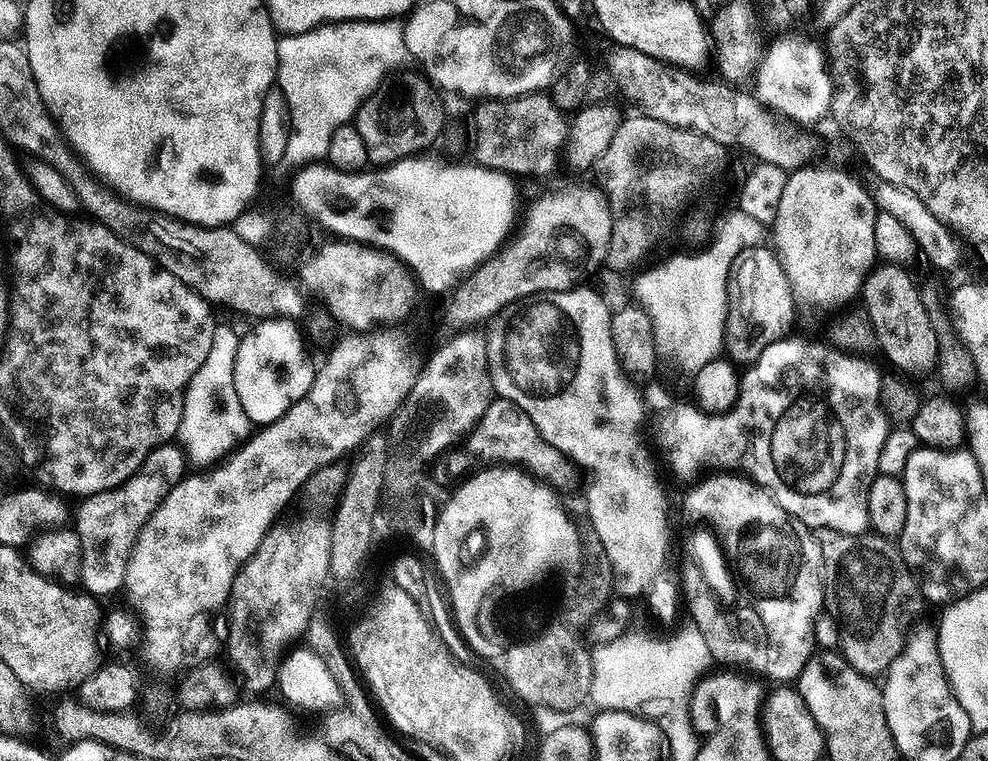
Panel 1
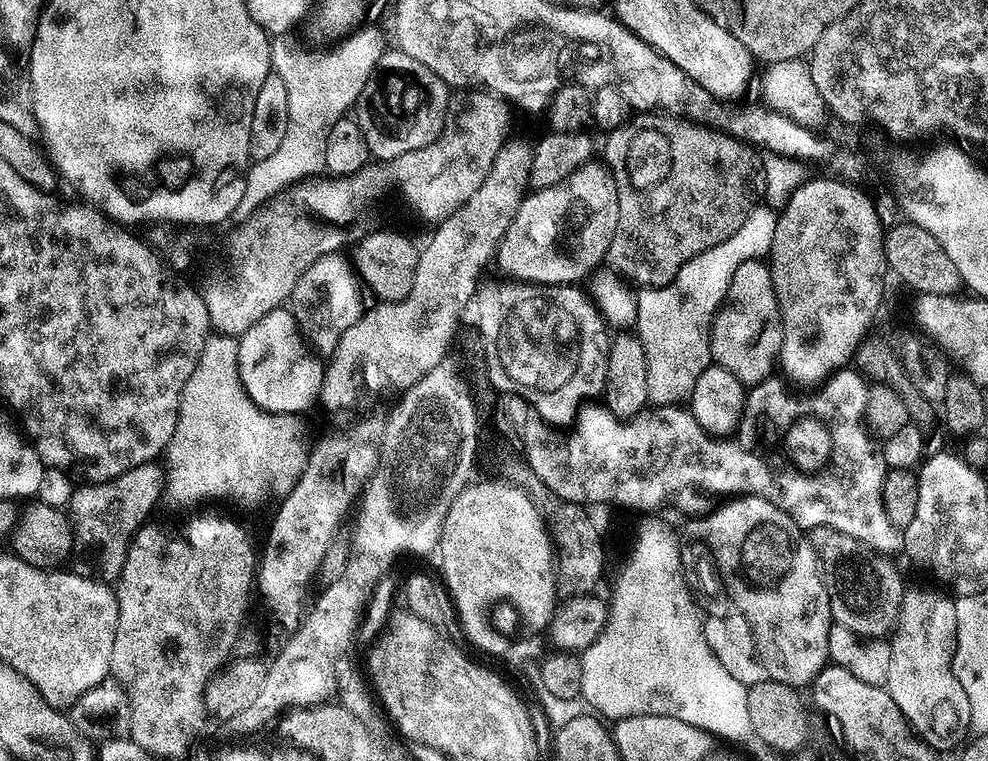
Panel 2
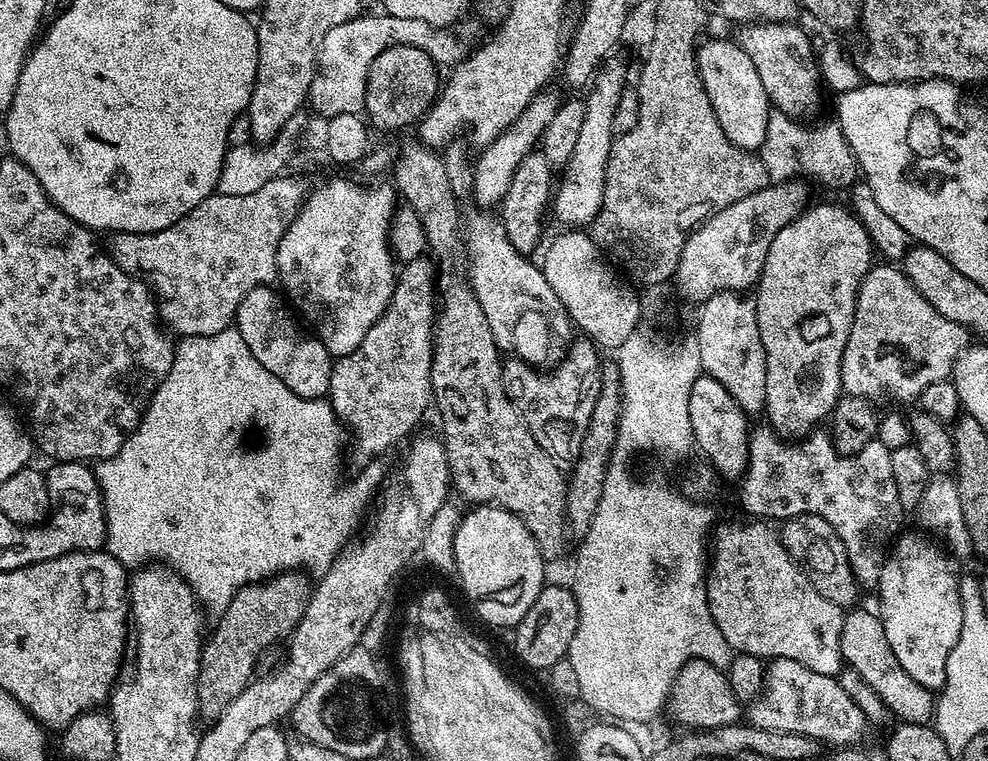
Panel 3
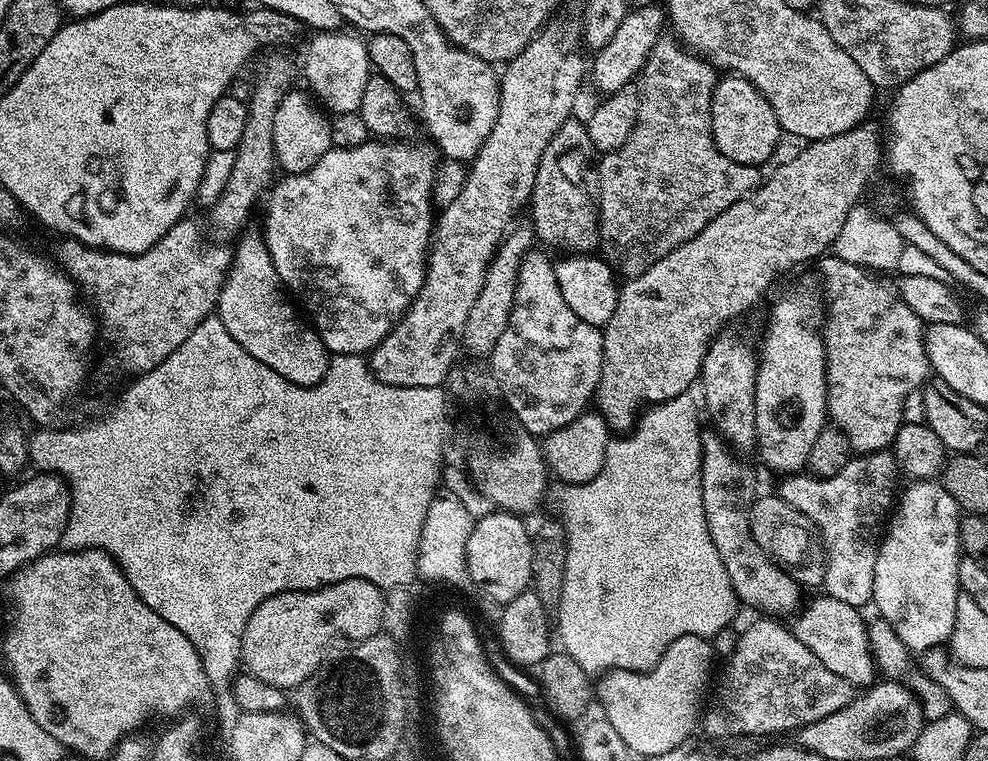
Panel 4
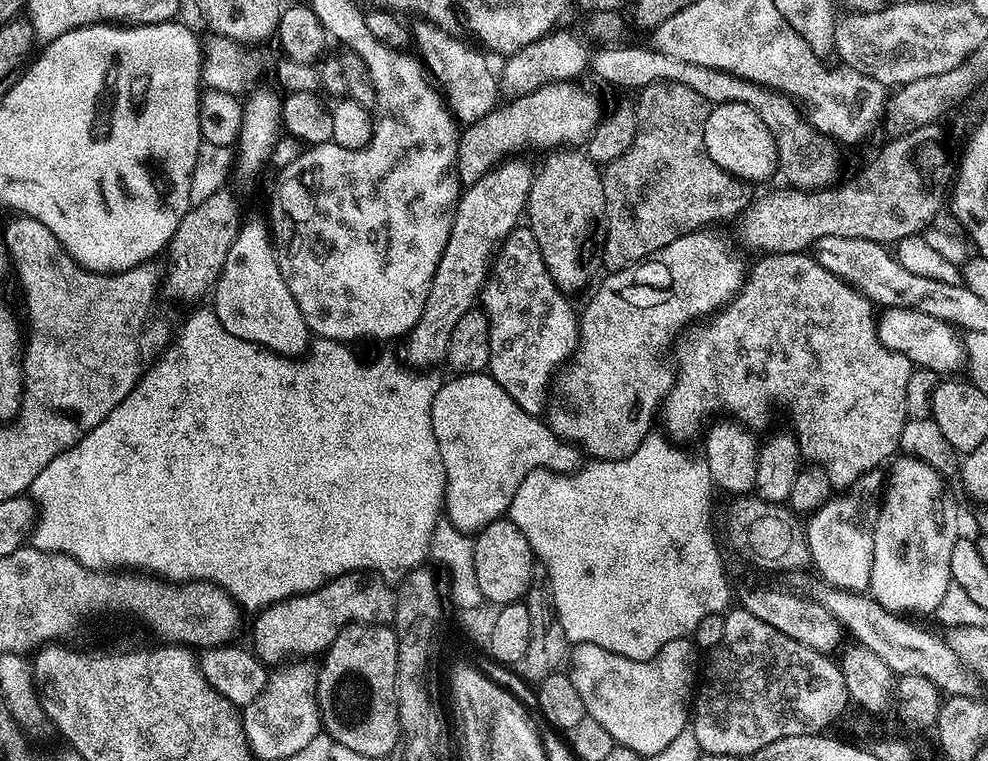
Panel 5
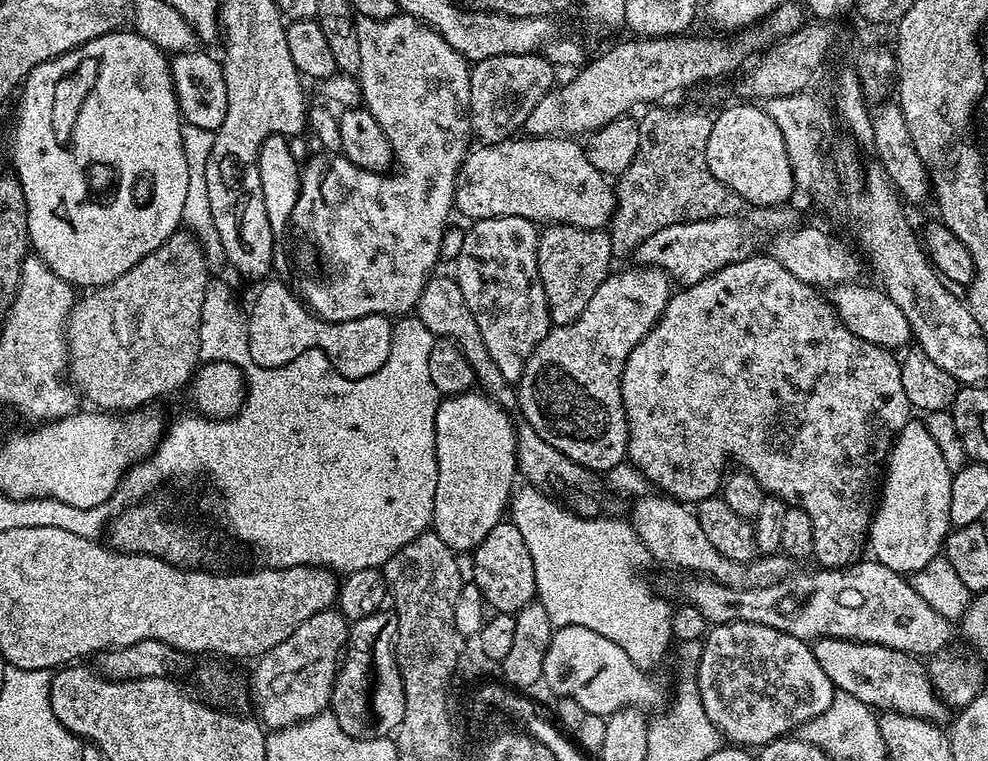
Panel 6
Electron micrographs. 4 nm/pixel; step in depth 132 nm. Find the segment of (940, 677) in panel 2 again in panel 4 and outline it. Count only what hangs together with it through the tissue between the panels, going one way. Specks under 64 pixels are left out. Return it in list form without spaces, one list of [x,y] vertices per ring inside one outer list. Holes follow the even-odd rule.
[[[913,480],[907,485],[909,488],[899,493],[898,499],[894,504],[894,511],[891,513],[890,519],[886,524],[886,531],[883,533],[880,542],[880,553],[876,559],[874,566],[874,594],[872,595],[872,604],[877,608],[879,619],[890,622],[890,626],[894,630],[894,634],[898,634],[898,638],[908,648],[909,653],[925,654],[932,648],[938,648],[947,645],[952,638],[954,630],[954,610],[958,606],[958,598],[962,594],[960,591],[960,583],[958,582],[958,566],[960,565],[960,522],[962,519],[962,509],[958,506],[958,502],[954,502],[954,498],[950,498],[948,491],[944,489],[944,485],[936,480]]]

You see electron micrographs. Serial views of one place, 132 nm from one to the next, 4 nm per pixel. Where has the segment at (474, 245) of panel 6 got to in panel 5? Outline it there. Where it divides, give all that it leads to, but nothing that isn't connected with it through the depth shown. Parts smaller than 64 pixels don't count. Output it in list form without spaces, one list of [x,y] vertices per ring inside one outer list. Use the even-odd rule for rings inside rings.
[[[517,226],[499,245],[478,300],[490,326],[487,371],[522,410],[540,416],[554,373],[575,351],[578,312],[550,278],[542,250],[527,226]]]

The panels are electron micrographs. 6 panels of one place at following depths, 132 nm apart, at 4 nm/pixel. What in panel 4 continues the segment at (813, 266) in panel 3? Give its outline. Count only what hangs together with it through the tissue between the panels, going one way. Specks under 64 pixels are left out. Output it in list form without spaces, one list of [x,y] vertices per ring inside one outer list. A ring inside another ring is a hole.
[[[804,286],[788,288],[772,304],[768,312],[768,329],[764,341],[758,344],[756,385],[754,386],[754,422],[756,423],[756,452],[772,472],[800,474],[807,469],[814,438],[826,427],[828,414],[828,383],[826,382],[826,354],[822,335],[825,313],[819,291]]]

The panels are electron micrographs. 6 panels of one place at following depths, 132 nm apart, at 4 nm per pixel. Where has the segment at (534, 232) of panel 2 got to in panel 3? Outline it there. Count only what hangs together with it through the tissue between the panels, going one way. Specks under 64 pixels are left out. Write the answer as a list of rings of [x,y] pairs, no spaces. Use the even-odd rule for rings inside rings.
[[[612,62],[603,63],[594,74],[589,87],[589,94],[586,95],[584,105],[586,106],[585,117],[582,118],[582,127],[578,134],[578,143],[574,148],[574,154],[568,159],[563,172],[564,176],[558,182],[552,199],[552,214],[555,214],[557,220],[564,224],[566,228],[584,228],[591,225],[597,214],[603,208],[604,188],[605,188],[605,170],[609,162],[609,152],[612,149],[612,142],[615,139],[613,130],[614,113],[618,108],[618,101],[626,87],[624,81],[624,68],[622,65]]]

